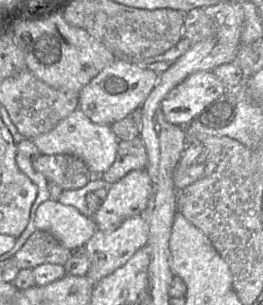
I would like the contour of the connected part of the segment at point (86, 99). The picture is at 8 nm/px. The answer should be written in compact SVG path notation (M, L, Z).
M116 58L79 92L79 109L92 122L111 126L142 107L159 78L151 69Z

